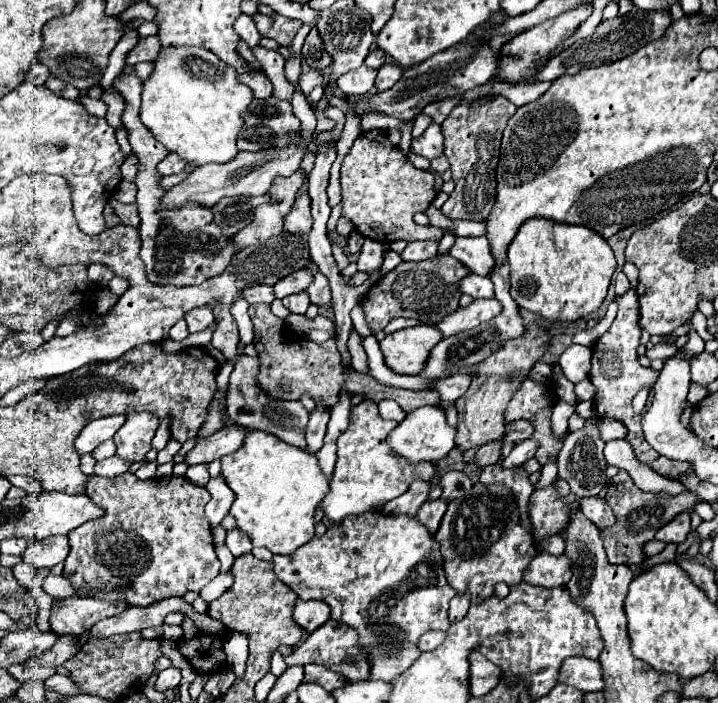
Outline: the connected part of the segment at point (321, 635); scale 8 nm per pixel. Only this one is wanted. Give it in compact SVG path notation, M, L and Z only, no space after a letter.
M327 620L323 626L319 626L315 632L311 632L309 638L305 642L301 642L299 646L295 646L291 654L283 656L283 660L287 666L321 664L321 666L327 666L327 668L339 672L347 680L367 680L367 676L369 676L367 660L363 658L363 654L357 648L357 642L355 642L355 630L351 630L351 626L343 626L335 620Z

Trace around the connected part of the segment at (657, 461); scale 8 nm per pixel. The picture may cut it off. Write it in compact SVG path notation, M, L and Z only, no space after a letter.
M627 290L623 296L617 296L617 304L619 304L619 312L615 322L611 324L611 328L595 342L593 346L593 368L589 374L589 380L595 386L595 408L599 416L607 416L613 420L619 420L625 424L627 432L627 442L633 446L633 452L637 456L637 460L645 466L649 466L653 472L663 474L667 478L677 480L683 474L693 472L693 464L691 462L679 462L679 460L671 460L665 456L659 456L645 440L643 430L641 430L640 416L633 414L631 408L631 400L635 398L635 394L645 388L651 386L657 380L657 372L651 368L643 368L637 360L637 346L639 346L639 338L641 338L641 328L639 328L639 302L635 298L635 290Z

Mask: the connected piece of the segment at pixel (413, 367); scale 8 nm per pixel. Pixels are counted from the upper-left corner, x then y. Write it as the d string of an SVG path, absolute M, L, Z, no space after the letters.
M431 324L415 328L403 328L387 334L379 346L385 356L385 364L397 374L417 374L423 370L423 362L431 348L441 340L441 334Z

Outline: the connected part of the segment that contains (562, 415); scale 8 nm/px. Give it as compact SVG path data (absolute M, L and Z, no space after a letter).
M561 400L553 406L551 422L553 422L553 432L557 436L565 436L567 434L567 420L569 420L569 416L573 412L575 412L575 408L571 404L567 404L567 402L561 402Z

